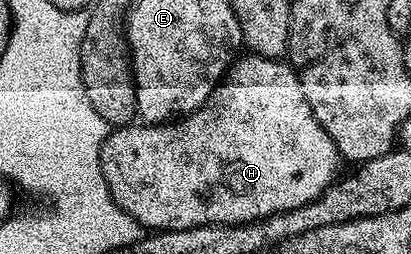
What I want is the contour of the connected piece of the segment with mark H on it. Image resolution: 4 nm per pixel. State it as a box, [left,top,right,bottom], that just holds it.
[103,53,341,232]

